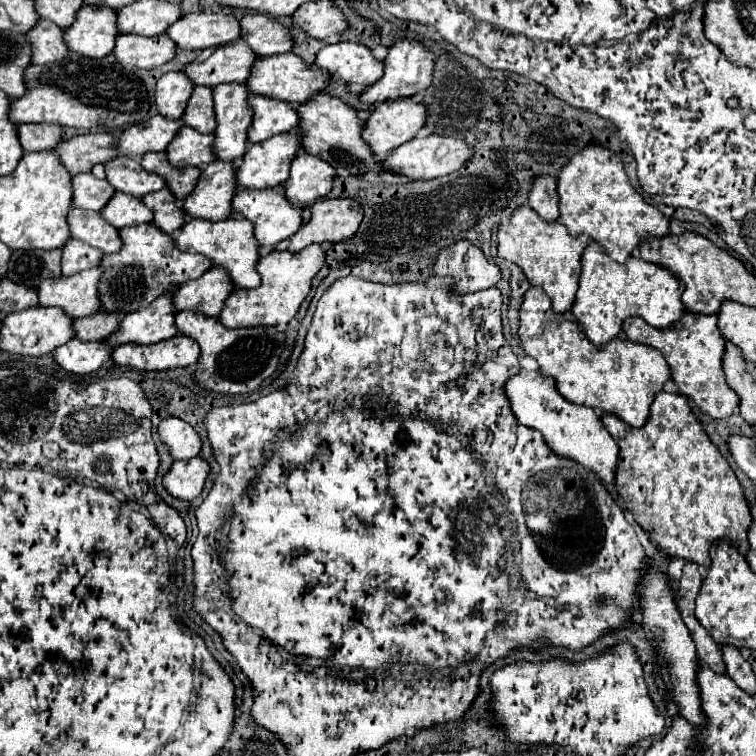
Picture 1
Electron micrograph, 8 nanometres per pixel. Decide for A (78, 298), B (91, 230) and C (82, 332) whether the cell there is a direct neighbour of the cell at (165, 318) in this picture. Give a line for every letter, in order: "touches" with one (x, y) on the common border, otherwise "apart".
A: apart
B: apart
C: touches (113, 332)

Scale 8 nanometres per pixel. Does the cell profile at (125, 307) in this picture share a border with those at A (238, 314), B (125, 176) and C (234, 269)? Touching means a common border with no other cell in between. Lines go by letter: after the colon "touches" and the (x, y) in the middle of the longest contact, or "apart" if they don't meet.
A: apart
B: apart
C: touches (191, 252)

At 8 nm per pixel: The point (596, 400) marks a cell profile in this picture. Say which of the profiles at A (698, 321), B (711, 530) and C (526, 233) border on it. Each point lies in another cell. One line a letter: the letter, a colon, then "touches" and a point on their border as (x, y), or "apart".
A: touches (655, 349)
B: touches (632, 425)
C: touches (549, 299)

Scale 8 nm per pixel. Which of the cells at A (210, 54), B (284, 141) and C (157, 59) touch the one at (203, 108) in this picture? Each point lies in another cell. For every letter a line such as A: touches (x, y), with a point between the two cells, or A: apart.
A: touches (204, 85)
B: apart
C: apart

